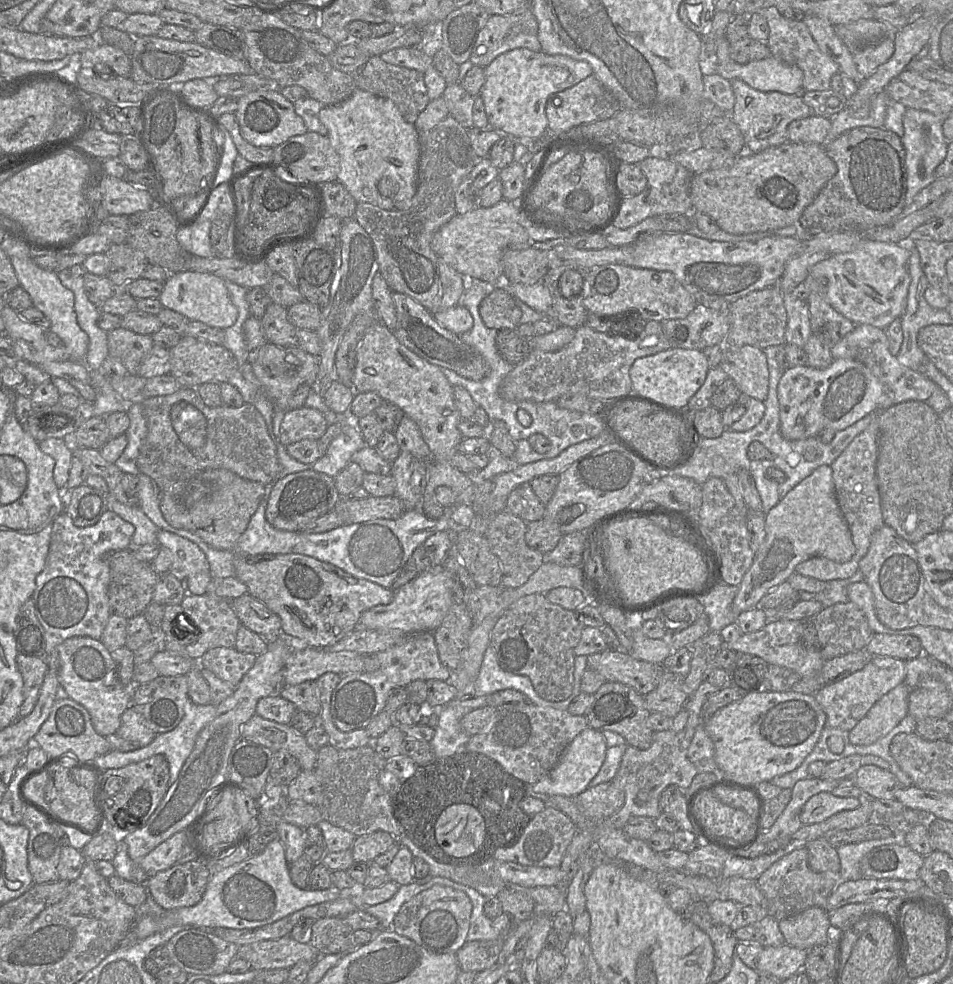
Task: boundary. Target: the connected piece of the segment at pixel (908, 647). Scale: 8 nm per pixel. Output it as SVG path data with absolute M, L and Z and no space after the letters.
M875 633L865 648L872 656L889 656L903 661L924 653L920 640L912 635Z

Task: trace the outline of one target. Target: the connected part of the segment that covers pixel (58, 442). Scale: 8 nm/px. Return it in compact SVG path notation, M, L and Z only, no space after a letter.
M49 438L39 442L39 447L55 460L54 481L64 491L72 465L73 445L70 440Z

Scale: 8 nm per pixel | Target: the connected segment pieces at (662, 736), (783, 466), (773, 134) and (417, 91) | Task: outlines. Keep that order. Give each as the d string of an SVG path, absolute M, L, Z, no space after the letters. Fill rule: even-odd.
M703 681L697 690L688 697L684 708L689 716L685 728L680 732L671 729L653 733L653 741L649 748L638 749L627 747L619 770L612 782L625 793L625 802L622 808L604 820L604 824L623 829L631 817L646 816L656 819L661 814L660 796L670 785L677 785L682 791L691 785L698 771L688 758L688 748L697 726L701 723L701 709L706 700L720 690L708 682Z
M783 345L763 349L769 369L769 386L767 398L763 401L765 413L759 424L745 432L726 429L718 438L694 440L678 466L661 472L689 478L702 485L712 477L723 478L728 474L737 473L740 469L746 469L755 481L756 489L762 501L762 512L766 515L782 497L808 477L816 468L822 465L832 465L854 438L868 427L874 414L869 414L846 429L836 432L829 443L822 443L817 437L801 440L785 439L780 432L780 412L777 396L778 383L784 373L776 360L780 348L783 348ZM770 468L776 469L770 470L772 471L770 477L773 480L766 476L766 472Z
M740 79L732 80L731 88L735 103L729 116L743 134L745 150L748 153L755 154L769 147L785 144L788 141L788 125L792 121L813 116L811 108L804 103L801 94L762 92Z
M380 56L370 57L366 64L362 66L360 73L351 75L355 78L357 88L392 100L404 119L411 124L415 124L420 113L430 102L423 73L386 63Z

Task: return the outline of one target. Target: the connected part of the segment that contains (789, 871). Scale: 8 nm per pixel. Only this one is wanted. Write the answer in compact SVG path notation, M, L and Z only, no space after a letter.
M802 847L775 861L756 879L756 882L767 900L766 914L761 915L769 915L780 921L809 907L824 908L840 879L837 873L813 871L808 864L808 850Z

